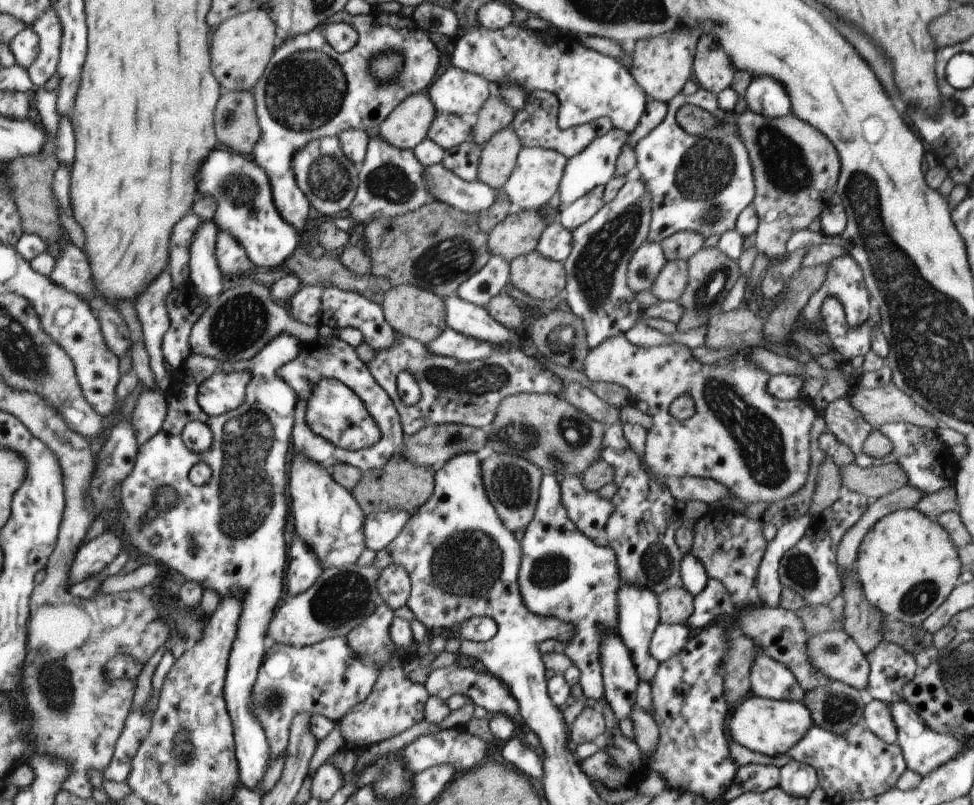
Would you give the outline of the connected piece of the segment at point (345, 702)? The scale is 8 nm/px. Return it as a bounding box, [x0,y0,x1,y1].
[253,636,383,759]

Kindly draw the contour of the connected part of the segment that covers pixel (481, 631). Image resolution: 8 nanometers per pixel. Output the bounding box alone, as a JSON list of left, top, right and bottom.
[429,616,496,644]

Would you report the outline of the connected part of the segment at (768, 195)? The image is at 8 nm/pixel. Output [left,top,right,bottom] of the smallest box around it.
[735,109,840,260]

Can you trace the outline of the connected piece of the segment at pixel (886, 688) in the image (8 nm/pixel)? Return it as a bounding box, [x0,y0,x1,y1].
[867,639,918,705]

